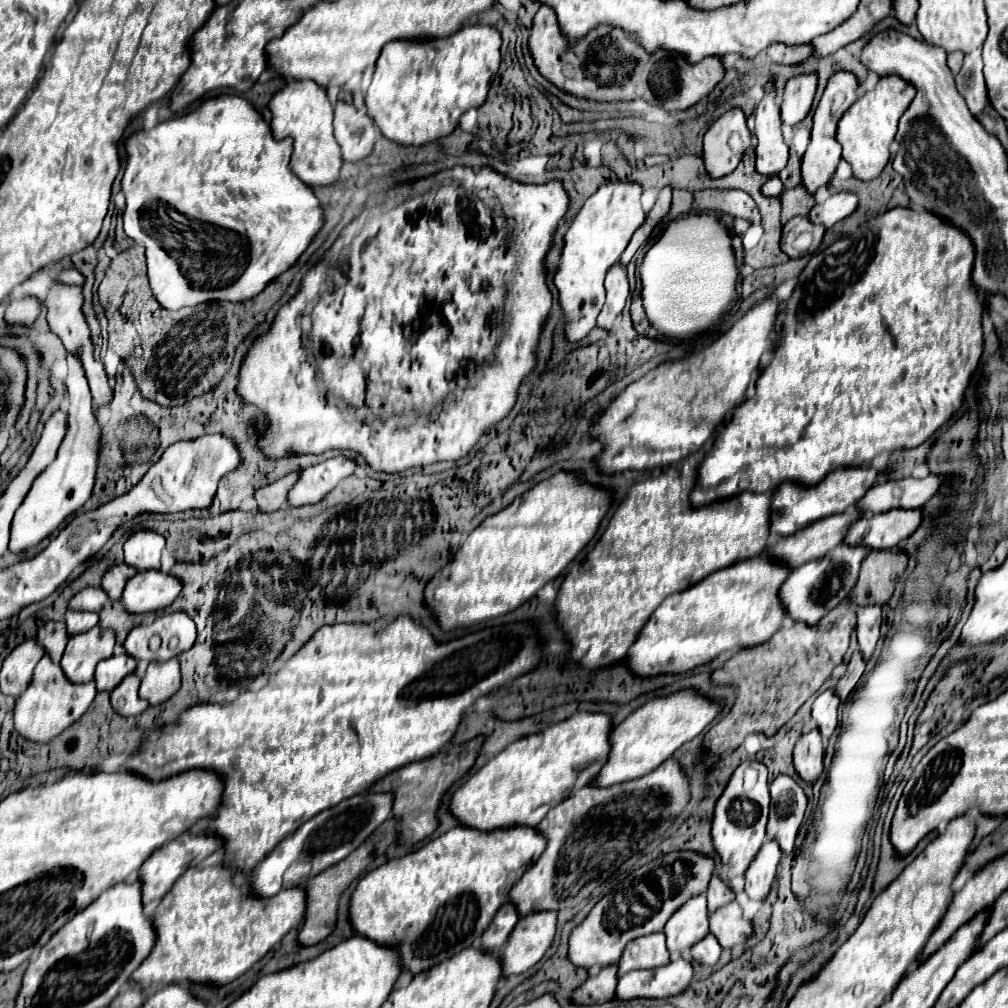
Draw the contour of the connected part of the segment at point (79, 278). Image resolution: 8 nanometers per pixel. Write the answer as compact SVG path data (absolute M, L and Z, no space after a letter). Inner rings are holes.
M71 267L71 269L65 269L63 273L61 273L61 281L65 281L65 283L71 283L71 285L83 285L83 275L81 275L81 271L79 269L75 269L75 267Z

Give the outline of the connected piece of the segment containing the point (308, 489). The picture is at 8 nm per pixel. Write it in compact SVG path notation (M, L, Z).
M339 455L299 471L299 481L287 493L287 507L319 503L331 489L337 487L341 479L349 477L353 469L355 469L353 461Z

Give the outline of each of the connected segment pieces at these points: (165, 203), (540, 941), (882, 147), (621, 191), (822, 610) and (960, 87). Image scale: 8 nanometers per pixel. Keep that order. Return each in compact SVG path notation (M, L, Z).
M235 95L207 99L187 115L127 137L121 185L127 199L123 227L135 243L145 247L149 285L161 307L177 311L203 301L251 299L297 261L321 229L323 211L313 191L291 173L291 151L293 141L275 139L263 115Z
M529 913L515 925L503 959L503 975L519 975L531 969L553 945L557 929L557 913Z
M881 77L875 89L857 99L851 109L845 111L837 125L837 141L843 147L843 159L851 165L853 173L861 181L875 179L889 161L889 145L897 133L897 121L915 97L915 87L901 77Z
M613 181L601 185L583 205L565 233L565 245L561 263L555 273L555 285L559 289L559 301L565 317L567 341L583 339L593 327L595 319L605 303L605 275L607 269L619 261L635 229L645 221L641 207L643 187L637 181Z
M841 543L835 549L831 549L831 553L823 555L815 561L809 561L805 565L801 565L799 569L793 569L789 579L779 589L781 603L785 605L789 617L793 617L795 621L805 621L809 625L813 625L821 617L825 617L833 607L837 607L855 589L861 561L865 561L869 551L871 549L867 549L865 545Z
M973 49L965 61L961 71L955 77L957 81L957 91L965 97L967 107L971 109L973 115L981 113L987 101L987 87L983 79L983 59L981 59L981 49Z

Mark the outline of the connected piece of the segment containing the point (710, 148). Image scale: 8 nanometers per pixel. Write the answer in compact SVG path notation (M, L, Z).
M741 107L723 113L705 133L703 161L711 177L729 175L751 145L751 131Z

